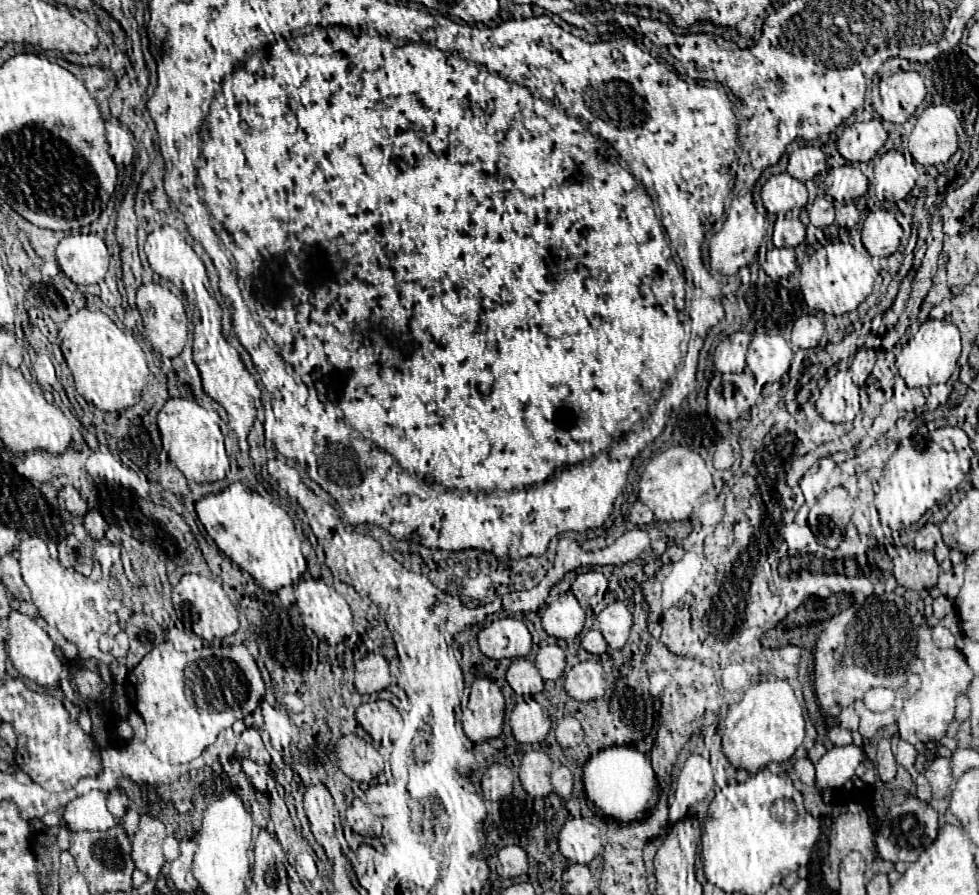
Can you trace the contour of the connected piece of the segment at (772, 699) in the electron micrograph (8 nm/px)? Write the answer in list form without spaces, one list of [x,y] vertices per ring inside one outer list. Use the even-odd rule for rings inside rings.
[[[768,679],[750,687],[742,701],[728,707],[722,749],[736,769],[758,773],[768,761],[788,761],[804,741],[804,713],[794,689],[784,679]]]

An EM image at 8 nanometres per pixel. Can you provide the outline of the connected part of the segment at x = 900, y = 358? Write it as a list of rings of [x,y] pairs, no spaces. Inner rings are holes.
[[[928,319],[920,325],[918,333],[900,349],[900,354],[895,355],[895,365],[902,379],[908,387],[930,387],[936,383],[946,383],[954,373],[960,357],[960,333],[958,327],[940,321]]]

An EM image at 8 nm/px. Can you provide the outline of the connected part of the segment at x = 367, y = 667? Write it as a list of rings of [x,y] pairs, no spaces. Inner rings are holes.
[[[368,653],[360,663],[356,663],[354,685],[358,693],[374,693],[386,689],[390,685],[388,661],[382,655]]]

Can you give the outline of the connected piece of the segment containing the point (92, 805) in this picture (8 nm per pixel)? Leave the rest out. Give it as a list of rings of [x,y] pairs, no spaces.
[[[90,791],[66,805],[64,823],[70,831],[106,831],[120,825],[120,819],[108,811],[102,791]]]

